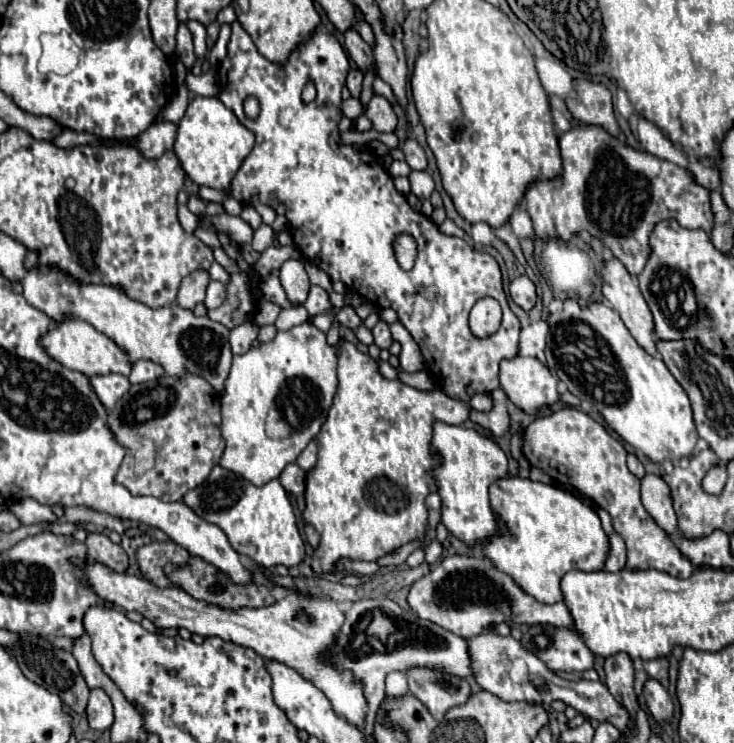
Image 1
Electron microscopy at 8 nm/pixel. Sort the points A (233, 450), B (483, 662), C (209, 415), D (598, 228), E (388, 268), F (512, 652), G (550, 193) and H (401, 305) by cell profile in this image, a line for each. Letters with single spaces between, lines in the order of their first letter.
A
B F
C
D G
E H

